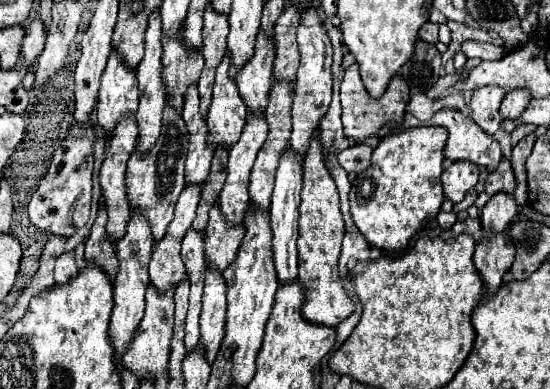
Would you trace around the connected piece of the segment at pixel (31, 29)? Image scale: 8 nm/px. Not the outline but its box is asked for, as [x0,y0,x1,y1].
[21,18,47,64]

